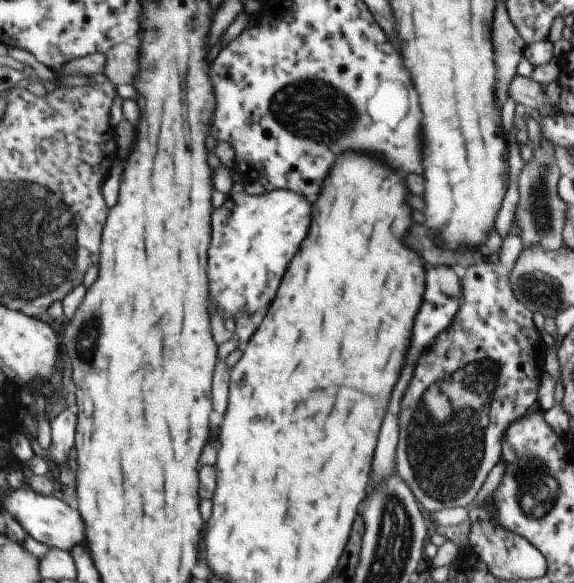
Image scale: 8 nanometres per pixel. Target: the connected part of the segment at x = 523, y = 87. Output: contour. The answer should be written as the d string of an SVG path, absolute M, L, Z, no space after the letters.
M515 74L509 89L510 98L514 99L514 103L521 103L527 111L537 109L542 116L552 112L557 113L557 108L544 101L543 89L540 89L539 85L530 78Z

